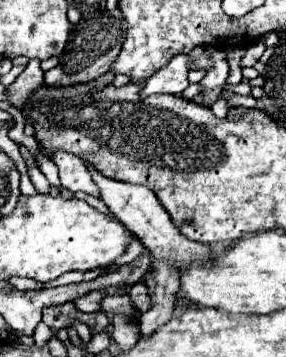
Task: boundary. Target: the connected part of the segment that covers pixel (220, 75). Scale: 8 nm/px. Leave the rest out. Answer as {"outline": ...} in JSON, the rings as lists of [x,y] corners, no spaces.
{"outline":[[[214,49],[210,53],[212,57],[212,65],[208,67],[208,73],[206,77],[202,79],[202,87],[204,87],[204,93],[214,89],[214,87],[224,87],[226,85],[226,79],[228,79],[228,61],[226,61],[226,51],[222,49]]]}

